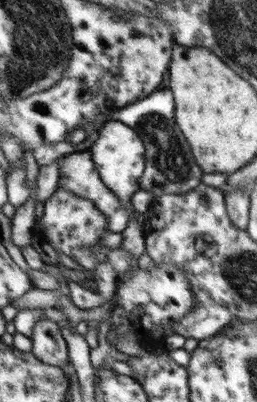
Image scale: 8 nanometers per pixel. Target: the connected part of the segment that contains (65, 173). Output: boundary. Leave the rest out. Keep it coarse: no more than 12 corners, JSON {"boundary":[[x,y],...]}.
{"boundary":[[90,149],[61,159],[58,186],[94,201],[111,232],[130,213],[101,180]]}

